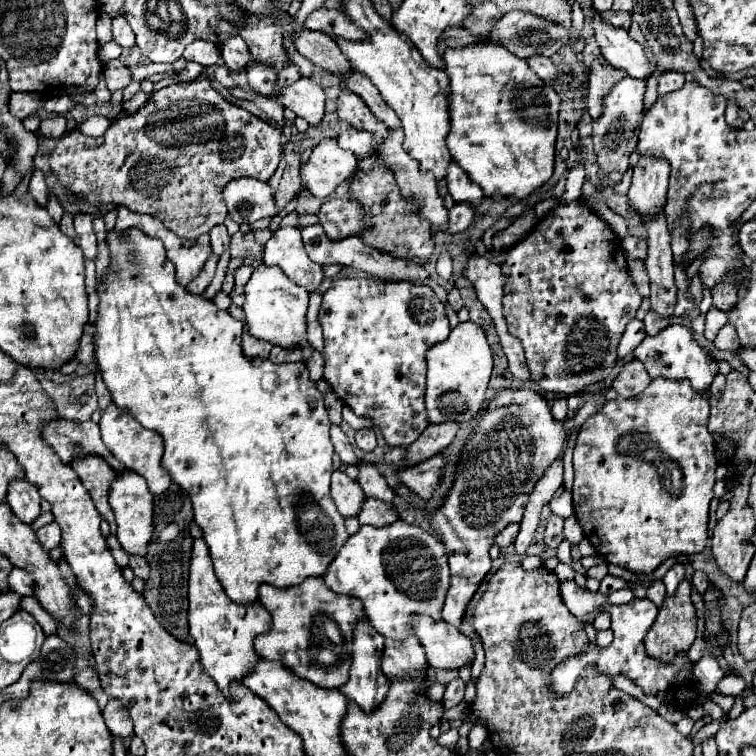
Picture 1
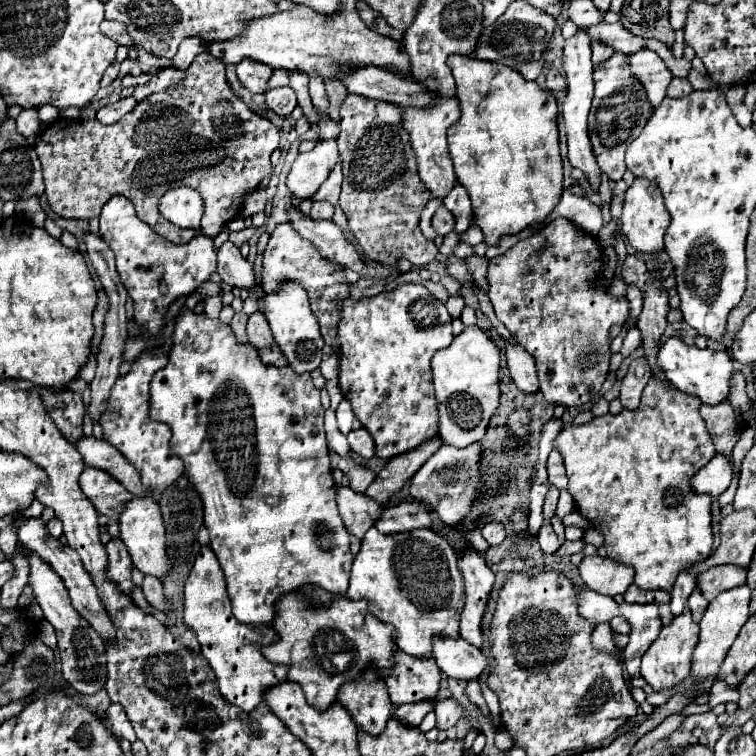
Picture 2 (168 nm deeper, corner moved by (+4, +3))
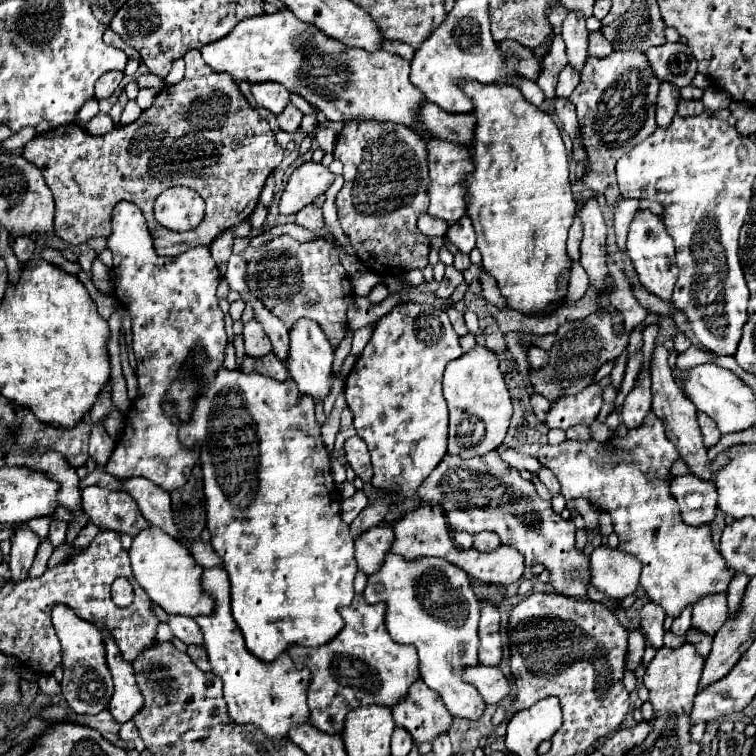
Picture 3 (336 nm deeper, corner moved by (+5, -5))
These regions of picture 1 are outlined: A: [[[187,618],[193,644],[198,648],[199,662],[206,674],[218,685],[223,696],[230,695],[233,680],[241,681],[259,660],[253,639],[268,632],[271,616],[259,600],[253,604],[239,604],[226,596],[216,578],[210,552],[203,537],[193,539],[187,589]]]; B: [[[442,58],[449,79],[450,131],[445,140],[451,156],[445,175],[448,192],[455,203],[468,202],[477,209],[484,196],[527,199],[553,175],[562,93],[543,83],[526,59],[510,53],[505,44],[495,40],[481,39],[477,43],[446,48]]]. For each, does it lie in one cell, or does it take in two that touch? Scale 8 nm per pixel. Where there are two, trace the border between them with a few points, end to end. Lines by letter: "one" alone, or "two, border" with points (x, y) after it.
A: one
B: two, border (451, 160), (465, 172), (481, 189), (484, 195)

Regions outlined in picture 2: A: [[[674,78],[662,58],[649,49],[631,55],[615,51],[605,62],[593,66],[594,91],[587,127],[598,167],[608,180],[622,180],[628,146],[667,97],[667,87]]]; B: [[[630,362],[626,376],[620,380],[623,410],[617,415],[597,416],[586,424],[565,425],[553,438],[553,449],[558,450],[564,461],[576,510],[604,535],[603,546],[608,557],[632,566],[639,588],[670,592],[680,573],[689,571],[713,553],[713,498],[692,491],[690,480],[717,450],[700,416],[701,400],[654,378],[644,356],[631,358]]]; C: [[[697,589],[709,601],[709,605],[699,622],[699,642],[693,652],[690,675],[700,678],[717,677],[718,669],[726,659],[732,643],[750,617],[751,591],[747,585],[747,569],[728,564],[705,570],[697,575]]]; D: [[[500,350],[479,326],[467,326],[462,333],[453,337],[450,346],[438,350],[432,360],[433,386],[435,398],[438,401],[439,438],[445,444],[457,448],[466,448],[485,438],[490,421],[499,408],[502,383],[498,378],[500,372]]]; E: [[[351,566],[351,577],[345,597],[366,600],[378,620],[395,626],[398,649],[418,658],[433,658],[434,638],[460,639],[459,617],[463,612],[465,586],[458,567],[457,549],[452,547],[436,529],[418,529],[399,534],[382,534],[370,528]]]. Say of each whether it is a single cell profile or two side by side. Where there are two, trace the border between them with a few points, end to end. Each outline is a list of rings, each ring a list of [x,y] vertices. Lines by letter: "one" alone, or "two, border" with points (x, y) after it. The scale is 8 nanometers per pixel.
A: two, border (629, 55), (629, 69), (643, 86), (647, 99), (654, 109)
B: two, border (652, 376), (642, 391), (638, 407), (636, 409), (623, 408)
C: two, border (746, 583), (720, 592), (709, 602)
D: one
E: one

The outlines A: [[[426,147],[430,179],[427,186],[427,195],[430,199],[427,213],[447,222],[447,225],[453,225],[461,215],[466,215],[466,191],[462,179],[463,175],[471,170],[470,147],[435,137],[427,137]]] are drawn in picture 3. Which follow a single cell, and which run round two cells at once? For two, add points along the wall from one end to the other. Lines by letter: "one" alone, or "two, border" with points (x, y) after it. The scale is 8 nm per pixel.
A: one

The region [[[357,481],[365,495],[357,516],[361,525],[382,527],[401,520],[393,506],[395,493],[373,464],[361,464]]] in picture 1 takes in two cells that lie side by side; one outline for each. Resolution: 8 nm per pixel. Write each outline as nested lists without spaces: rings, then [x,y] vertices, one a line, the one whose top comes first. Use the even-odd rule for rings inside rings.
[[[361,464],[357,481],[360,483],[365,497],[374,497],[386,503],[393,504],[395,493],[390,489],[385,478],[373,464]]]
[[[365,497],[357,519],[361,525],[382,527],[401,520],[401,516],[393,504],[374,497]]]

